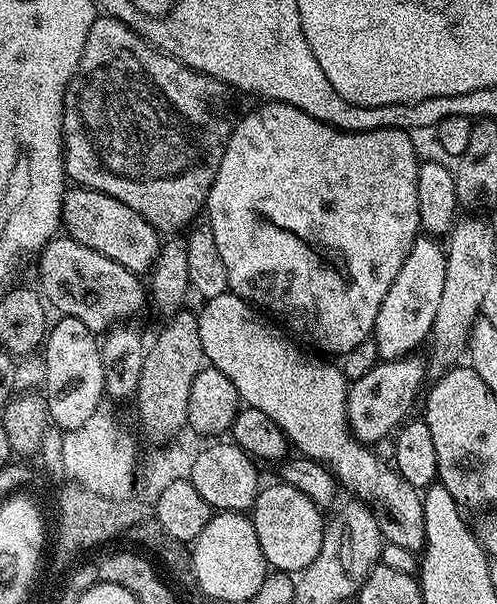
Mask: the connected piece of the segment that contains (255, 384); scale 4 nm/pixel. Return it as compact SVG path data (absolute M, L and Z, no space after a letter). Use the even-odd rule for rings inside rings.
M230 292L213 296L202 303L203 311L198 311L199 331L203 357L210 365L216 366L237 388L240 399L247 406L257 408L273 420L285 432L288 443L295 446L304 458L321 462L344 487L352 490L358 501L368 503L375 514L384 539L393 545L400 545L412 552L422 551L425 542L425 512L423 511L423 494L420 487L409 484L394 468L394 465L382 462L374 454L370 445L364 444L352 436L351 427L347 424L347 388L349 380L334 361L318 362L307 354L302 354L286 333L278 334L262 313L250 302Z

